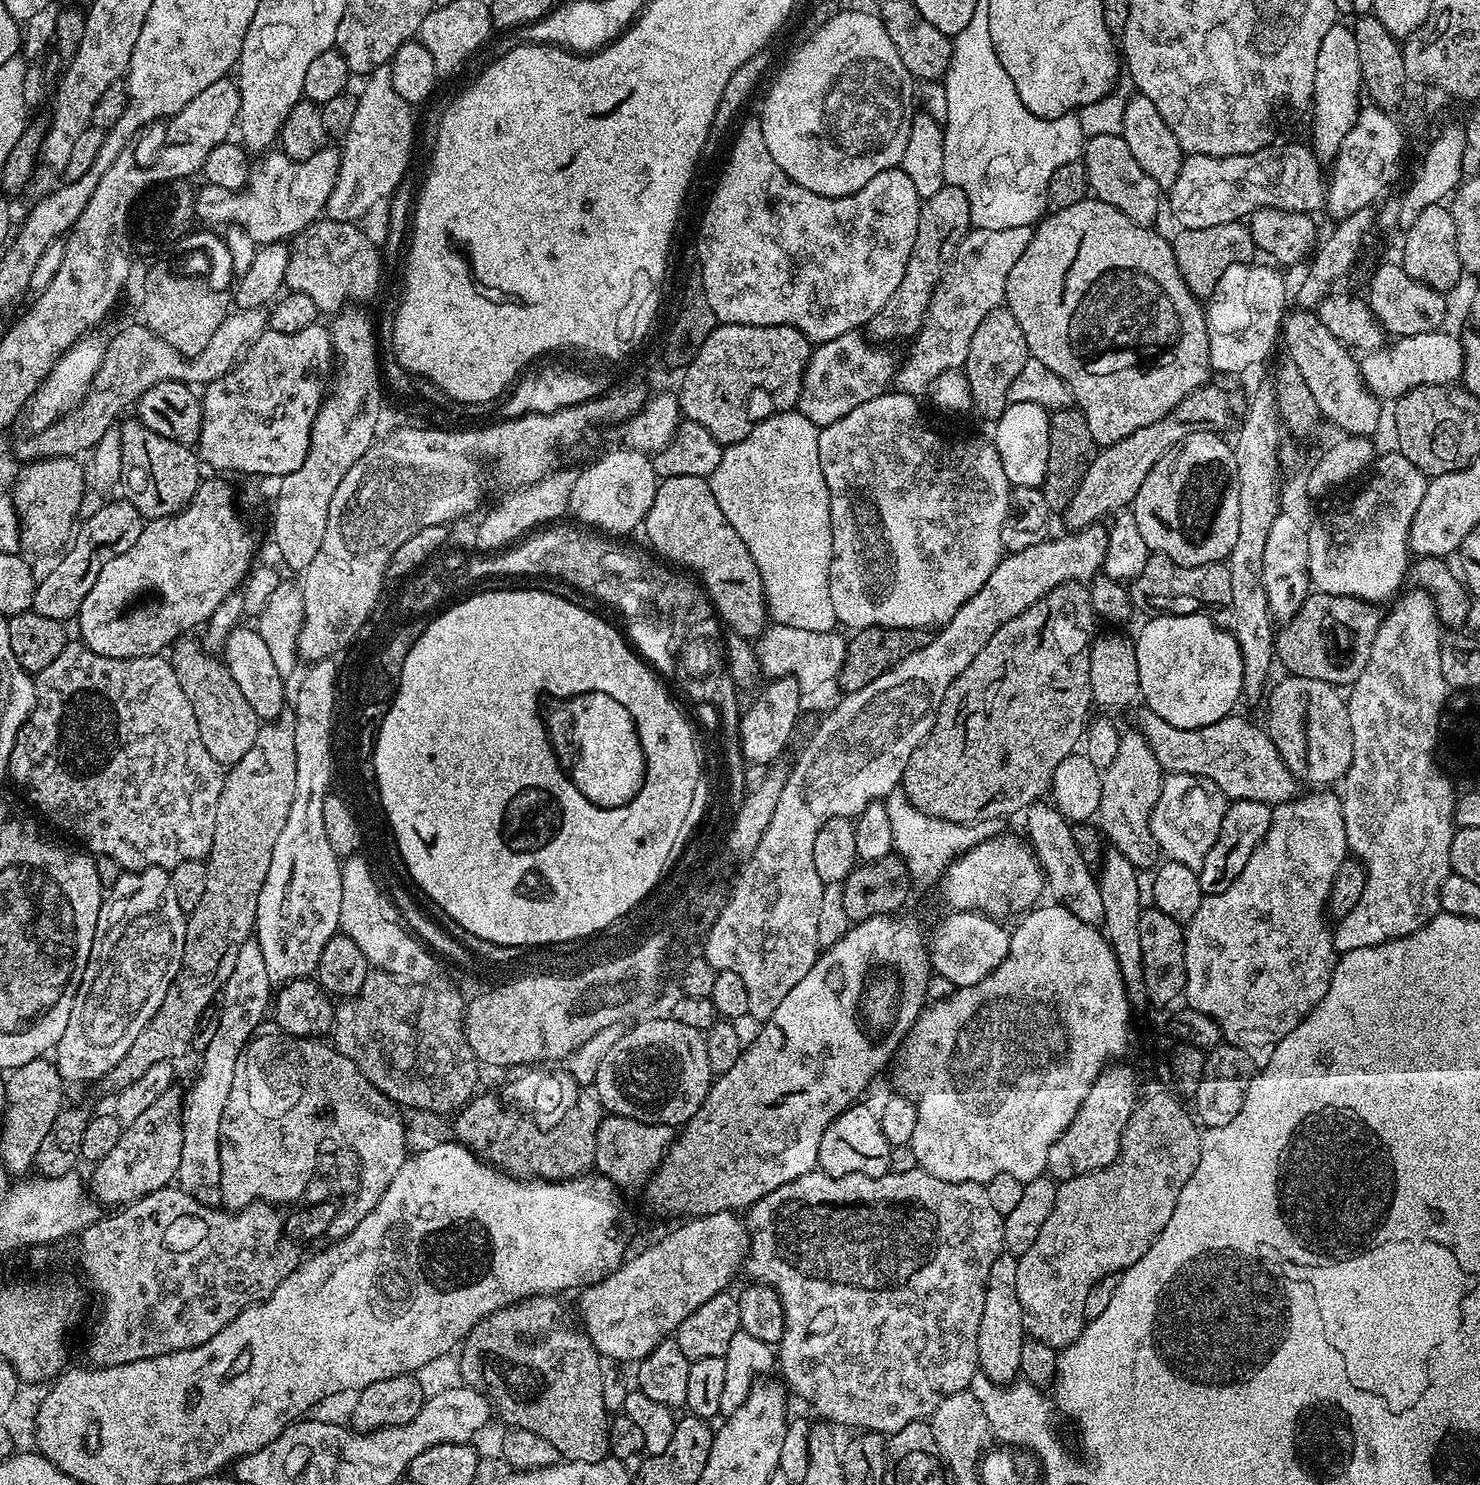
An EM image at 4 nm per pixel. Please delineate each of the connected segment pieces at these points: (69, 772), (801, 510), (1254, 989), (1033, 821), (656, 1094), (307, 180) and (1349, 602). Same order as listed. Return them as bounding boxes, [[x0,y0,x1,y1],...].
[[8,642,226,872],[710,411,838,632],[1183,790,1349,1066],[1022,802,1103,925],[610,1018,714,1126],[196,146,340,245],[1276,591,1382,686]]

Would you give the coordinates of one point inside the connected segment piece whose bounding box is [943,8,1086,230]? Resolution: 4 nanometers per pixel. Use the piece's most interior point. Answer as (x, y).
(1001, 156)

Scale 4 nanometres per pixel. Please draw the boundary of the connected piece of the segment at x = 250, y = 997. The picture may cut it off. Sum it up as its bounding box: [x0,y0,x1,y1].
[176,938,274,1202]

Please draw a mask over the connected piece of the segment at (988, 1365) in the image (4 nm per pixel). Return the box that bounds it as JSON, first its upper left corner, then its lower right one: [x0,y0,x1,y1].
[978,1250,1026,1386]

